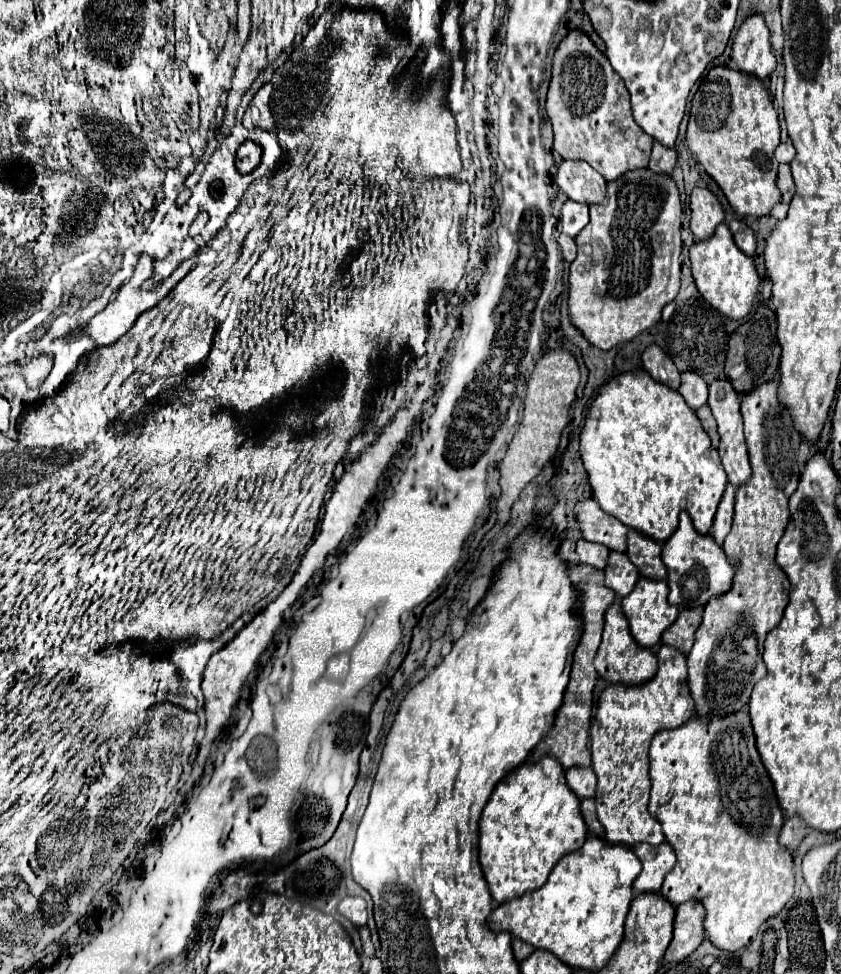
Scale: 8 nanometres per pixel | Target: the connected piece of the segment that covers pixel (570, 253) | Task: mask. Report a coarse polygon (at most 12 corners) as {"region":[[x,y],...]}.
{"region":[[566,234],[558,236],[562,256],[566,262],[576,258],[574,238]]}

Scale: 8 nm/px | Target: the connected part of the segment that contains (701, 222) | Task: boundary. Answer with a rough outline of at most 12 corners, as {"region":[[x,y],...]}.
{"region":[[708,188],[690,196],[690,230],[708,240],[724,210]]}

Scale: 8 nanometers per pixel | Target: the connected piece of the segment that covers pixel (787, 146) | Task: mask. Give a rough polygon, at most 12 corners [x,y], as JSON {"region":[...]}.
{"region":[[792,140],[776,146],[778,162],[792,162],[796,154]]}

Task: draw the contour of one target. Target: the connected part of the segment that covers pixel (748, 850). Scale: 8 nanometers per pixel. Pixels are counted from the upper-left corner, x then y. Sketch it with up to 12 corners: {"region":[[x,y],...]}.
{"region":[[748,712],[650,744],[660,894],[750,946],[794,894]]}

